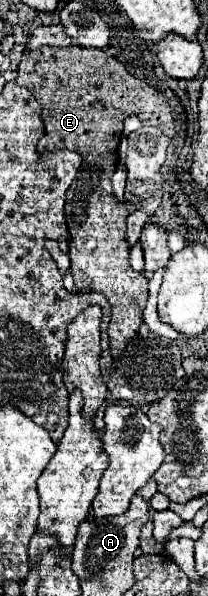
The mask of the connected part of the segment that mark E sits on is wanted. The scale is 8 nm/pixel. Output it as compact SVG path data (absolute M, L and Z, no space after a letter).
M40 47L38 51L26 51L22 55L16 83L30 89L42 107L46 135L40 139L38 147L44 147L44 151L72 149L82 155L76 179L66 191L66 223L70 229L68 255L76 289L80 293L102 293L112 307L110 351L118 361L142 325L142 311L148 299L148 279L128 263L128 211L124 203L116 203L110 183L118 161L122 121L134 115L134 99L126 99L126 95L138 87L138 77L130 75L126 67L104 49Z

